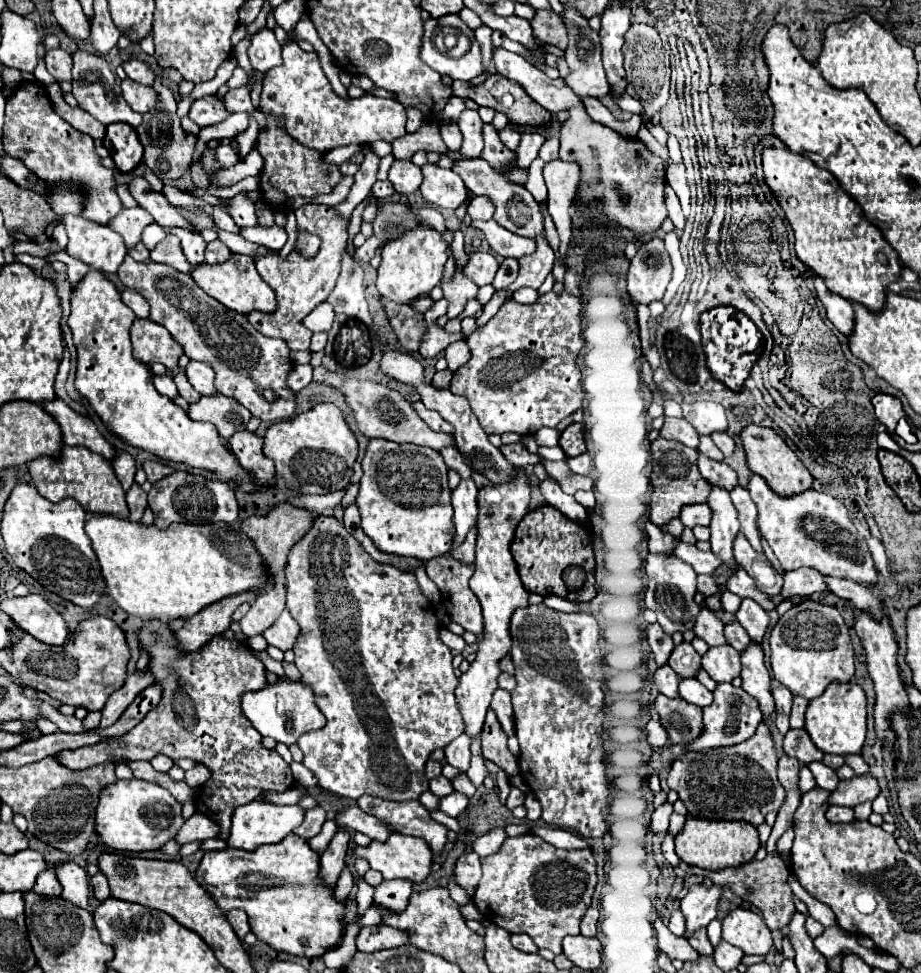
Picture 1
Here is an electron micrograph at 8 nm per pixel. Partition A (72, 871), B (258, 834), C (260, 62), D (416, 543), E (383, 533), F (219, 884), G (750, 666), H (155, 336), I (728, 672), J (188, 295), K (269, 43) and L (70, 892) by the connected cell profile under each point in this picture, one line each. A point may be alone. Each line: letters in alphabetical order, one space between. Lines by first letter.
A L
B
C K
D E
F
G
H
I
J

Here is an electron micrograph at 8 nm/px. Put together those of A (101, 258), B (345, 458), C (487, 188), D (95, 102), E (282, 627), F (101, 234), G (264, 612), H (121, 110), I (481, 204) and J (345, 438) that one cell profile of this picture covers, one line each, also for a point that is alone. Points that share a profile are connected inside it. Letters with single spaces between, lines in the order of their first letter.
A F
B J
C
D H
E
G
I

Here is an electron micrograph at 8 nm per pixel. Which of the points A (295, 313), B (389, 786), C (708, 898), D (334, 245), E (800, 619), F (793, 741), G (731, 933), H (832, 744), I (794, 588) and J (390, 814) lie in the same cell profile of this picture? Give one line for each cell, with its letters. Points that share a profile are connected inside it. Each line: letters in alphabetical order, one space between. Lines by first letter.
A D
B
C
E
F
G
H
I
J

